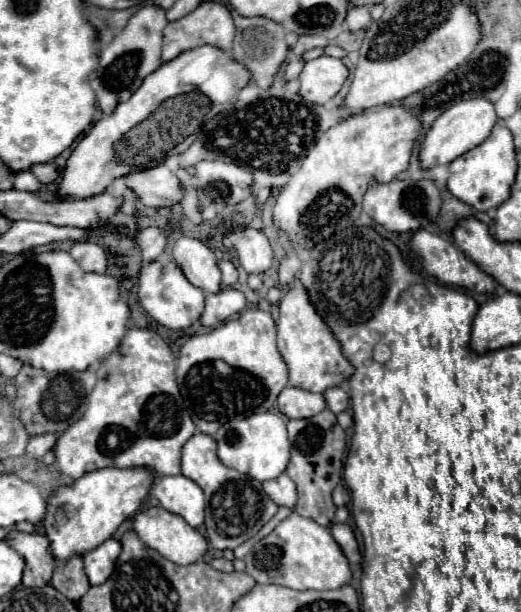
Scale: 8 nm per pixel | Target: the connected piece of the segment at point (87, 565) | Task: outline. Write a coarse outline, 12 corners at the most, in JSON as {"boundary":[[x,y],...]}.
{"boundary":[[106,539],[82,555],[90,585],[110,577],[120,541]]}

